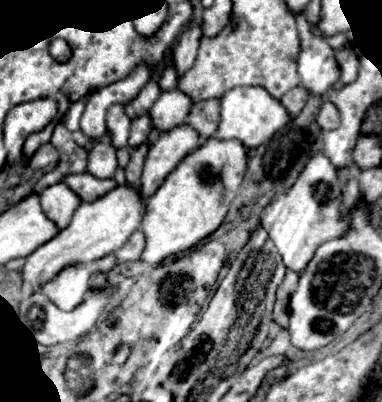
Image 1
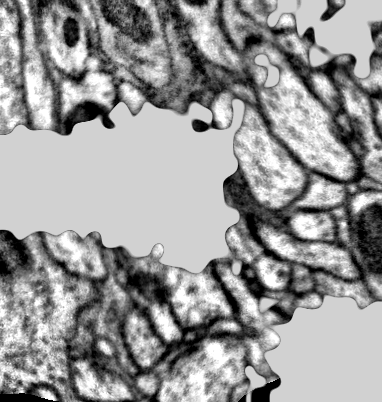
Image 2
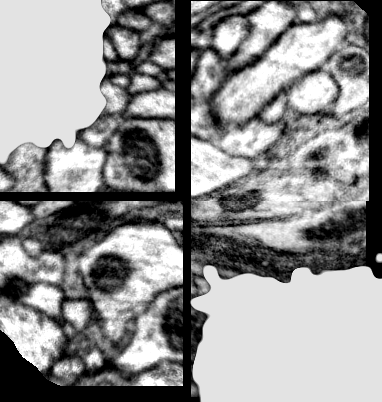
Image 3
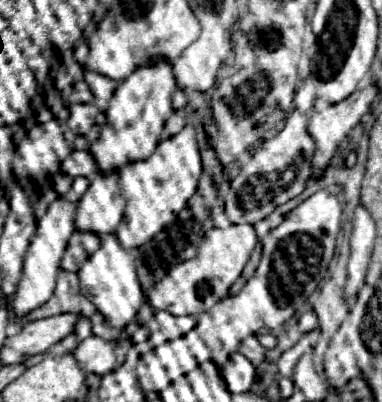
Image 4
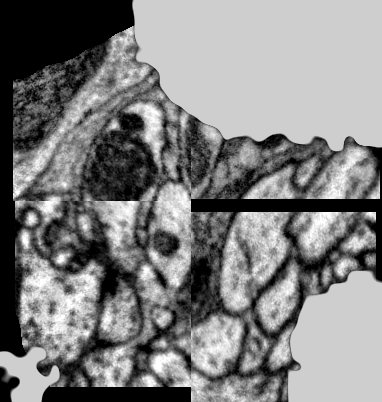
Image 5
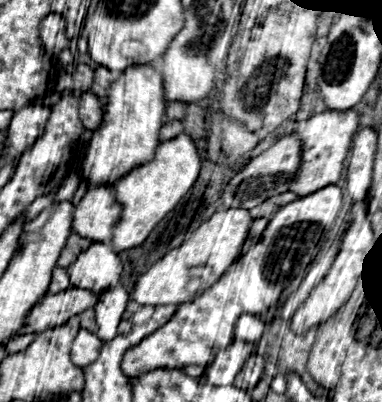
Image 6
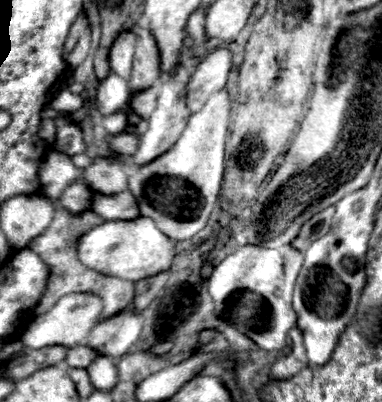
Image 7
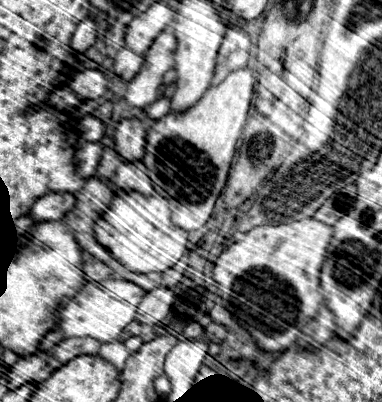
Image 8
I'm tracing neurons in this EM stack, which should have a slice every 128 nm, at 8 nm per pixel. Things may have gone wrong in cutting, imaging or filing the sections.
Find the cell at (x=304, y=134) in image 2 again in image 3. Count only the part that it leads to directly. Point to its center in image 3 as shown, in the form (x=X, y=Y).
(x=301, y=49)

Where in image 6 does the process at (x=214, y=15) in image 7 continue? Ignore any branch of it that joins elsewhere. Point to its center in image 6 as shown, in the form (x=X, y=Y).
(x=131, y=22)

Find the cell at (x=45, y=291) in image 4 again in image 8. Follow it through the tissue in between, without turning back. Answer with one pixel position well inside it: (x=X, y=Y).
(x=130, y=141)

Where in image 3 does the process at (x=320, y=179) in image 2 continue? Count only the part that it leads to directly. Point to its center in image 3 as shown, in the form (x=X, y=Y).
(x=198, y=121)

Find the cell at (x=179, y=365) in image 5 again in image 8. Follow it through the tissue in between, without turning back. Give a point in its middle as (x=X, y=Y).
(x=156, y=307)

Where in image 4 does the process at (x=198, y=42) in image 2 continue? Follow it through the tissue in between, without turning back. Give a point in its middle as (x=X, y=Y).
(x=212, y=1)

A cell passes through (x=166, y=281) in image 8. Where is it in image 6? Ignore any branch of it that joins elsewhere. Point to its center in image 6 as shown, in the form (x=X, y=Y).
(x=88, y=320)

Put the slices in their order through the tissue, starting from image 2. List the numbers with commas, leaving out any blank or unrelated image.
2, 6, 4, 5, 1, 3, 7, 8

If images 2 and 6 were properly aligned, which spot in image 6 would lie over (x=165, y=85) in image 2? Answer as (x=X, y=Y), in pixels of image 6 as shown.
(x=234, y=145)

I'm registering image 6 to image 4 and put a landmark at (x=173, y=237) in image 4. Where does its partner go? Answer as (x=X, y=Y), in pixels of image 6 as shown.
(x=168, y=234)

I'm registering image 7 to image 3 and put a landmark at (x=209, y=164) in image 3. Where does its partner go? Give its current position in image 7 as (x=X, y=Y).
(x=197, y=138)

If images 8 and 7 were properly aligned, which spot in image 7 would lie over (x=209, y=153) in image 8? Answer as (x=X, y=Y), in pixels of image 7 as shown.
(x=199, y=177)

